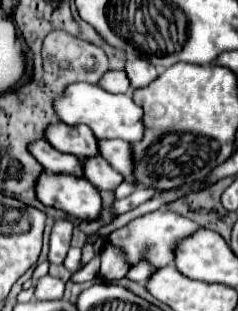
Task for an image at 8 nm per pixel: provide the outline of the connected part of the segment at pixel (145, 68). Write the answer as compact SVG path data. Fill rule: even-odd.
M143 59L127 61L125 71L127 71L127 75L129 75L131 89L143 89L143 87L147 87L147 85L157 77L155 67L153 67L151 63L143 61Z

